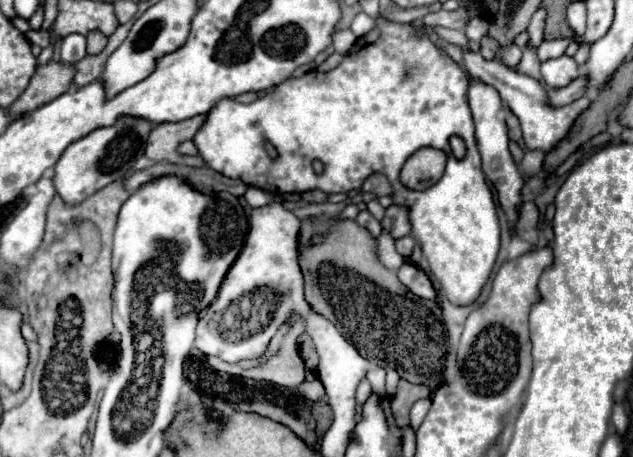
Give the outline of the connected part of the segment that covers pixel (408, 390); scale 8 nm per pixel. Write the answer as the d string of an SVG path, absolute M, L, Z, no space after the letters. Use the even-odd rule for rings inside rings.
M399 380L397 392L391 398L391 410L395 416L395 424L399 428L409 424L409 410L419 398L427 398L431 394L429 386L425 384L411 384L407 380Z

